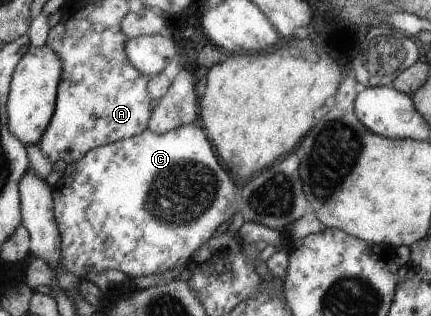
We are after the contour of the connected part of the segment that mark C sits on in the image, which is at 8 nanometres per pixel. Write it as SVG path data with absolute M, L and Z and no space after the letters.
M187 124L164 134L158 134L147 129L132 138L97 146L95 149L88 151L79 162L67 164L60 179L52 187L52 198L55 200L56 224L60 230L60 252L63 269L71 272L82 281L88 275L89 269L91 272L97 273L105 270L119 270L133 279L145 277L145 275L155 275L155 273L161 275L165 271L179 269L179 267L185 268L186 263L191 259L191 255L195 254L201 245L211 241L211 237L217 231L217 227L223 221L231 220L233 215L239 211L237 197L235 197L235 183L233 183L231 175L221 167L217 154L204 128L199 124Z

